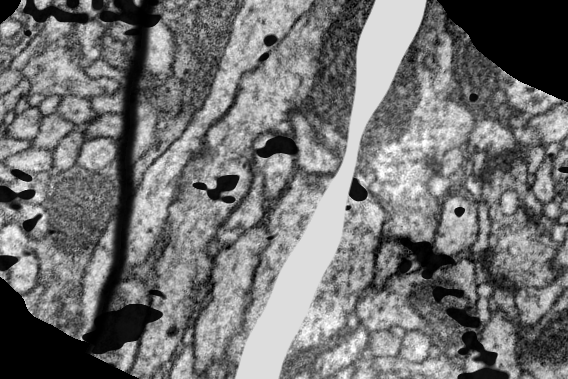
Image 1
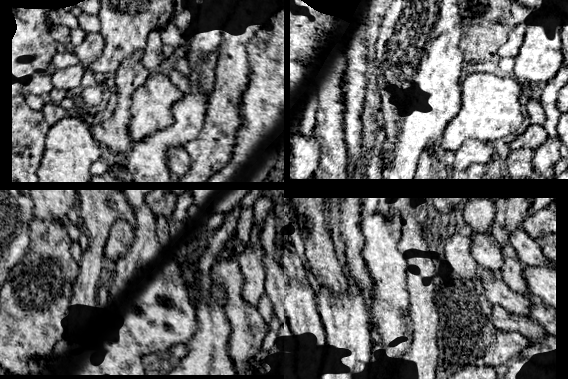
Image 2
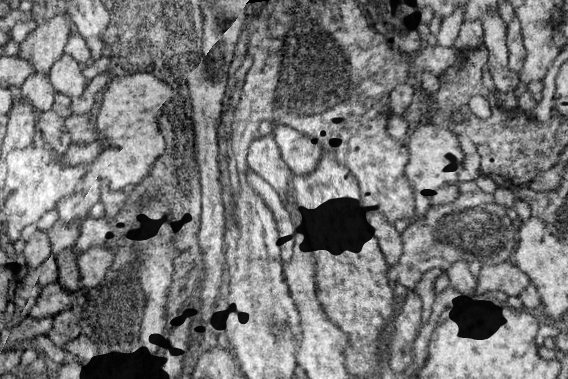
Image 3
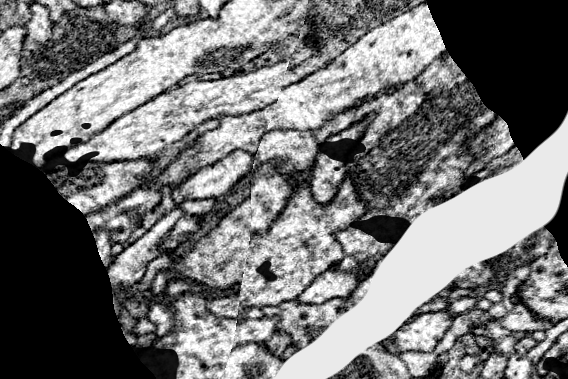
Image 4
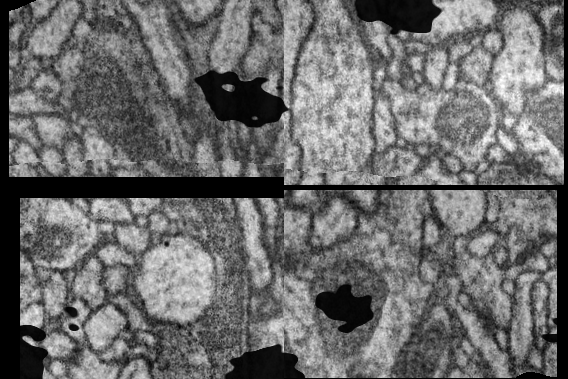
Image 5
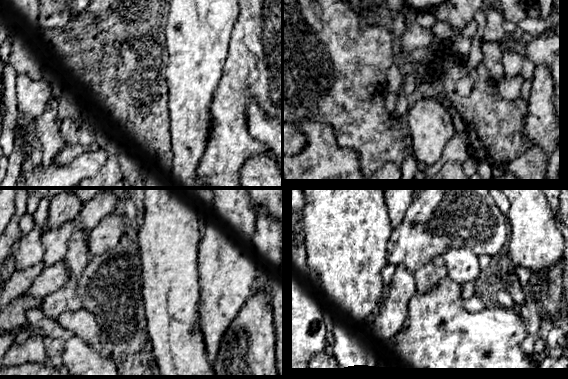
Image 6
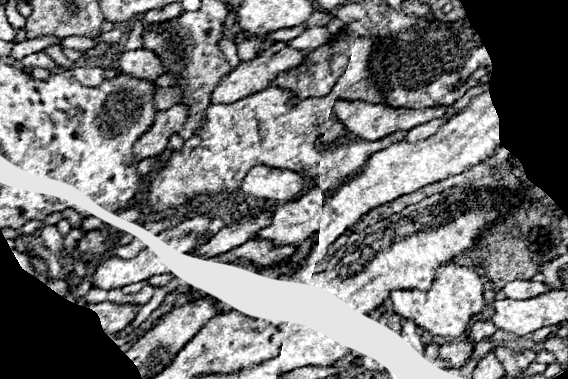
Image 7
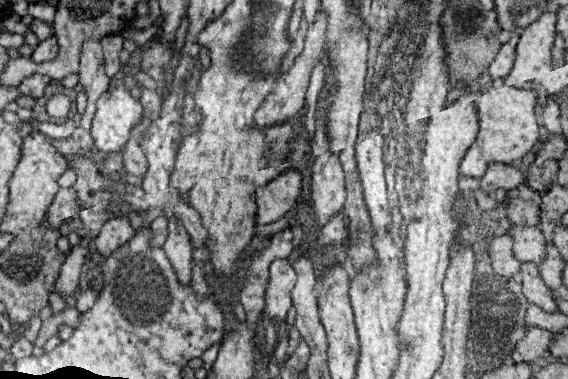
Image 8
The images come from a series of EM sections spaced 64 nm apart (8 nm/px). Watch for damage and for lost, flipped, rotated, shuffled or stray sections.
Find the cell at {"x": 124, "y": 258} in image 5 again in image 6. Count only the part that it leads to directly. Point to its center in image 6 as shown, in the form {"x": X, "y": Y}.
{"x": 67, "y": 154}

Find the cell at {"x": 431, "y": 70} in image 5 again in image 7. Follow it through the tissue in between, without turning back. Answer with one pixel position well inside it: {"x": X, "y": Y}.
{"x": 143, "y": 64}

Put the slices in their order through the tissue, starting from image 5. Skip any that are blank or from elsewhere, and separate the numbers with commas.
5, 3, 1, 6, 4, 7, 8, 2

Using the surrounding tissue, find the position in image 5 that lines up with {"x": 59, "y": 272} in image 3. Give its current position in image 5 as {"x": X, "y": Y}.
{"x": 57, "y": 149}

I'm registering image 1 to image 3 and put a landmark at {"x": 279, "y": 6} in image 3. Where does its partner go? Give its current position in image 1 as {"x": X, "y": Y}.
{"x": 344, "y": 5}

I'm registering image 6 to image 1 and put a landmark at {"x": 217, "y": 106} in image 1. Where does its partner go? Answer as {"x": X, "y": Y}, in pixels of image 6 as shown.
{"x": 189, "y": 160}

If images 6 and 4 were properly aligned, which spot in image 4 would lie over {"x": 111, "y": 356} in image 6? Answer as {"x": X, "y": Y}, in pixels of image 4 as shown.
{"x": 23, "y": 72}

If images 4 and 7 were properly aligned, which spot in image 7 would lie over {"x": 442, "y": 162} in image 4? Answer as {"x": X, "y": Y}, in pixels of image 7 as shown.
{"x": 423, "y": 20}

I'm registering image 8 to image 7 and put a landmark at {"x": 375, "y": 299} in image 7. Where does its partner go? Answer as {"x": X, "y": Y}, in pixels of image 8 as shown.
{"x": 452, "y": 191}

